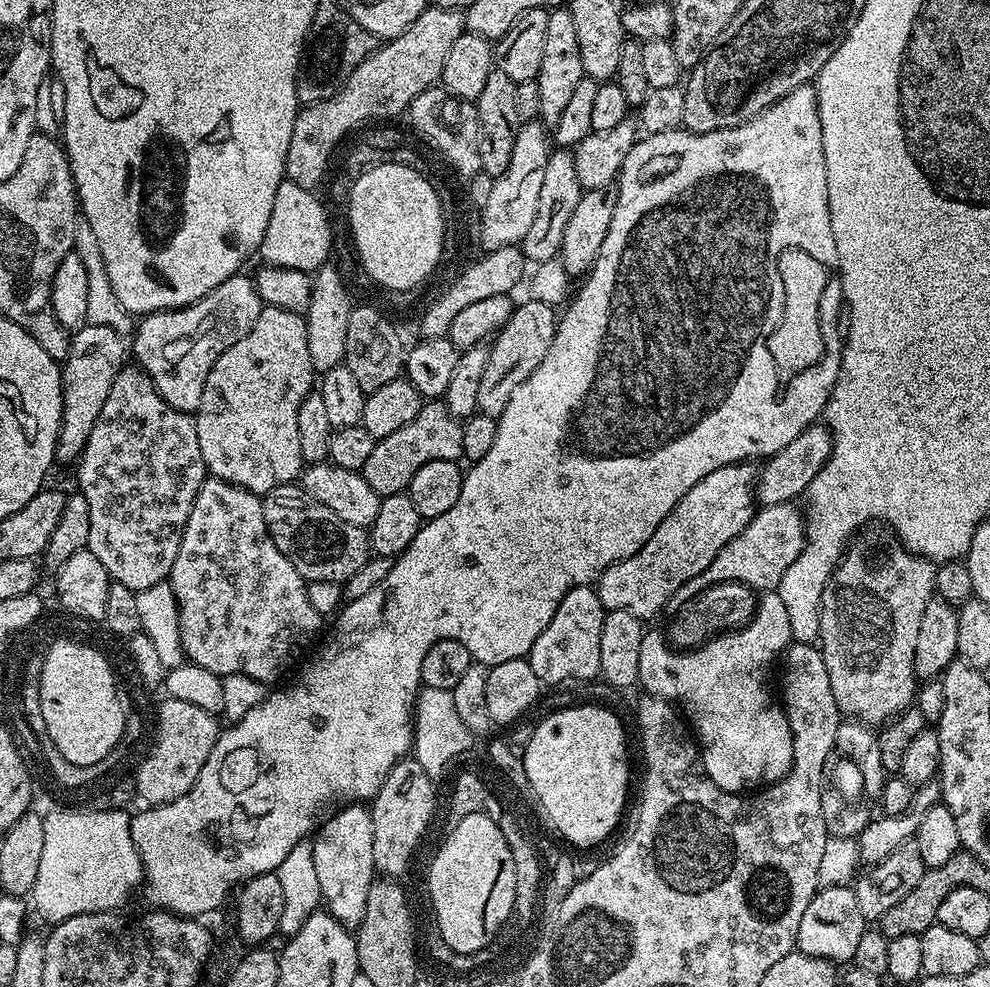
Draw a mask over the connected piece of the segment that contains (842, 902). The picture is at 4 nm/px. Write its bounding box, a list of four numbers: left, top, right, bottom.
[796,886,866,962]

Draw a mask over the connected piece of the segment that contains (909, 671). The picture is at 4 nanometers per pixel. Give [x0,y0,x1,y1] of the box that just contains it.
[818,526,935,726]

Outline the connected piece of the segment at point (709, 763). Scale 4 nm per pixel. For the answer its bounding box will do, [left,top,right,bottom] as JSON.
[638,590,794,793]

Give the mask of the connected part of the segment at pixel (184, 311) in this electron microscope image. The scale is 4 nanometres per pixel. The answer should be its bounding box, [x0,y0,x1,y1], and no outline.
[130,274,266,413]

